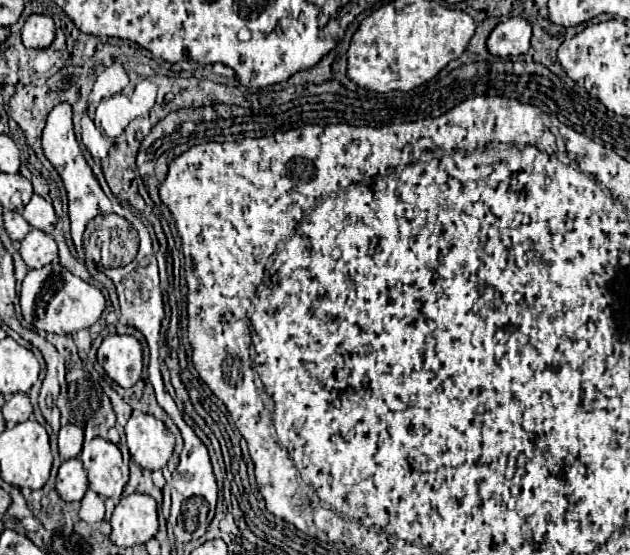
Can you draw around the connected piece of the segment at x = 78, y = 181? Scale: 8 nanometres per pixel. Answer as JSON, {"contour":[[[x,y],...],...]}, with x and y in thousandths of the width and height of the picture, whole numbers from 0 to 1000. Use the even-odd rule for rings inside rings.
{"contour":[[[98,186],[98,189],[89,189],[79,207],[76,207],[76,218],[73,218],[73,229],[70,229],[70,240],[67,240],[67,268],[70,268],[70,279],[73,286],[86,297],[86,305],[95,312],[98,326],[102,326],[102,337],[108,344],[108,378],[110,395],[114,402],[114,434],[122,452],[125,465],[137,470],[137,461],[132,447],[132,420],[137,402],[143,395],[149,395],[152,387],[162,387],[162,384],[175,384],[178,380],[178,366],[175,359],[165,351],[162,337],[156,333],[152,319],[146,315],[146,305],[140,301],[140,294],[133,290],[130,283],[130,272],[124,265],[124,254],[117,247],[117,236],[114,236],[114,196],[108,186]]]}

